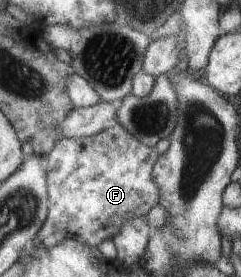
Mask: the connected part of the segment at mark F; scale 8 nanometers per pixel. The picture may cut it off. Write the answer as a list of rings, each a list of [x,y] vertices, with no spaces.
[[[115,122],[103,132],[90,137],[65,137],[42,159],[48,170],[50,211],[36,237],[41,245],[54,247],[67,239],[79,239],[88,245],[98,246],[120,235],[128,221],[149,214],[151,208],[160,204],[160,188],[153,178],[160,150],[156,146],[143,144],[124,124]]]

